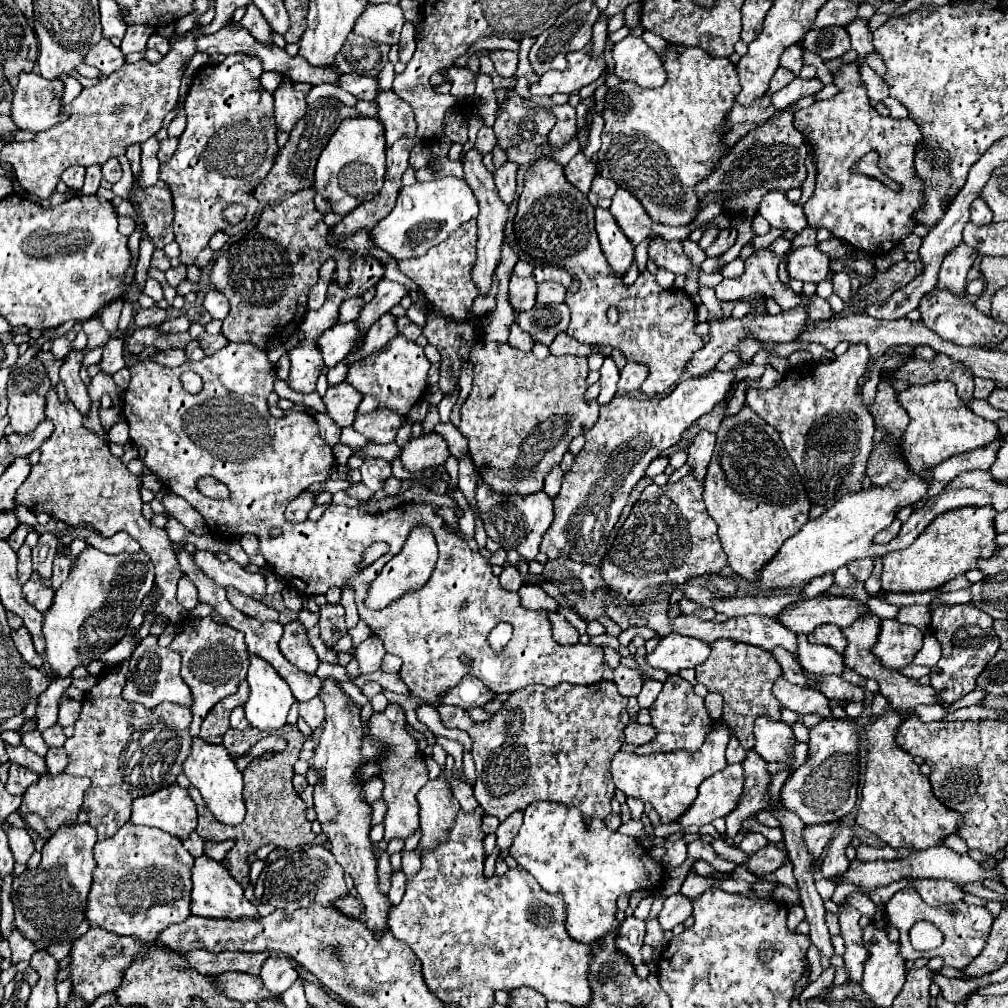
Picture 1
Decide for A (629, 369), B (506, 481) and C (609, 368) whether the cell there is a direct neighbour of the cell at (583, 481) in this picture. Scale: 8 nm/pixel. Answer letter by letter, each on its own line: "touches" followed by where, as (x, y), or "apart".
A: touches (626, 395)
B: touches (595, 422)
C: touches (609, 401)

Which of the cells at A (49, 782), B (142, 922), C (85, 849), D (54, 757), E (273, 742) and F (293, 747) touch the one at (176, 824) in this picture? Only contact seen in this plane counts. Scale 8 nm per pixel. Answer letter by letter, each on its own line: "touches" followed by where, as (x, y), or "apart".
A: apart
B: touches (157, 828)
C: apart
D: apart
E: apart
F: touches (195, 806)

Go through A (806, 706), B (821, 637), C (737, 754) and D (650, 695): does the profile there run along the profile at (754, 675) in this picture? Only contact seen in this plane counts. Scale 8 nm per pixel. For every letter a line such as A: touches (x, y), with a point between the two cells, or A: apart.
A: touches (774, 694)
B: apart
C: touches (737, 737)
D: apart

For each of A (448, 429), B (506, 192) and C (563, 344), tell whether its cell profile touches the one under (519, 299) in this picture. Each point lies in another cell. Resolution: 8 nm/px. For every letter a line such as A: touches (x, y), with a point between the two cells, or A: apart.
A: apart
B: apart
C: apart

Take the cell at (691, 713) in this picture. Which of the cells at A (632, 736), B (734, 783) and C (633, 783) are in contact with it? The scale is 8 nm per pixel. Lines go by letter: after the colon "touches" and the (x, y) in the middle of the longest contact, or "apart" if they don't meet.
A: touches (652, 738)
B: apart
C: touches (679, 749)

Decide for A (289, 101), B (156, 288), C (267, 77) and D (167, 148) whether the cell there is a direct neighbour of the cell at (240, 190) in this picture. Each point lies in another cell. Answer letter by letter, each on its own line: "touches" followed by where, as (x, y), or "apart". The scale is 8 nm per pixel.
A: touches (273, 112)
B: apart
C: touches (262, 86)
D: touches (173, 152)

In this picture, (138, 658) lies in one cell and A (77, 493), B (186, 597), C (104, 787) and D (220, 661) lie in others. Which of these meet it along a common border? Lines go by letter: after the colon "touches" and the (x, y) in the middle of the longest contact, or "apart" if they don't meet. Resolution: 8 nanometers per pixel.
A: touches (137, 645)
B: apart
C: touches (141, 703)
D: touches (181, 675)

